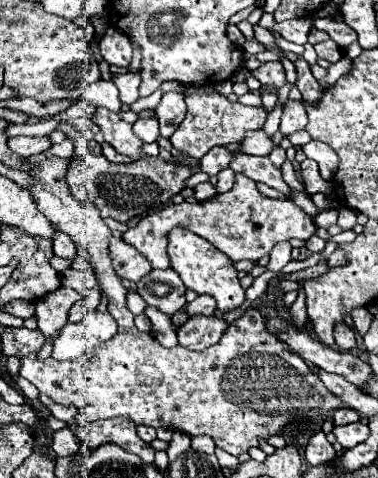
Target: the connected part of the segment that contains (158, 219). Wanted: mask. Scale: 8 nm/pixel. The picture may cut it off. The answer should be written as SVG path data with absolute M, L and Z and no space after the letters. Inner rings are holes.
M236 175L234 187L226 193L214 195L212 199L198 201L198 203L184 201L180 205L168 205L148 217L144 217L136 227L128 229L122 237L138 253L142 253L154 269L166 269L166 267L170 267L168 253L166 253L166 245L168 245L166 235L174 227L184 227L184 229L204 237L218 251L222 251L226 257L230 257L234 263L242 261L242 259L258 261L260 257L268 255L270 249L278 241L288 241L288 239L308 241L316 231L314 221L294 201L264 197L258 191L256 183L250 181L246 175Z

